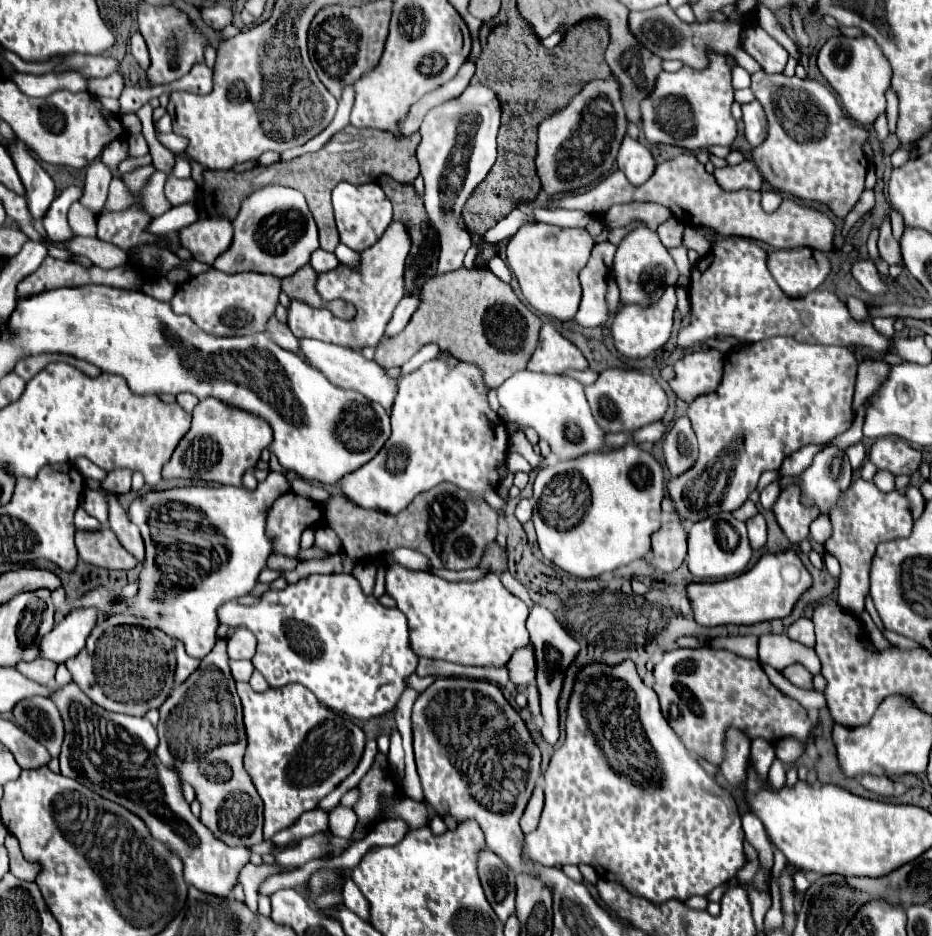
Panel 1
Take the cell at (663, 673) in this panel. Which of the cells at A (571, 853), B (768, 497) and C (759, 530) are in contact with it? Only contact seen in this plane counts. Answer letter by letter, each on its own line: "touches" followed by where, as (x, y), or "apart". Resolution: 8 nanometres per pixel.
A: touches (670, 725)
B: apart
C: apart

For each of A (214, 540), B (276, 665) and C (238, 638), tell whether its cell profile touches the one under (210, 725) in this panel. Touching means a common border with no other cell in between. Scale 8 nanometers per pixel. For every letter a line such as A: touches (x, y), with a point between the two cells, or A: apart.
A: touches (211, 650)
B: apart
C: touches (226, 649)

